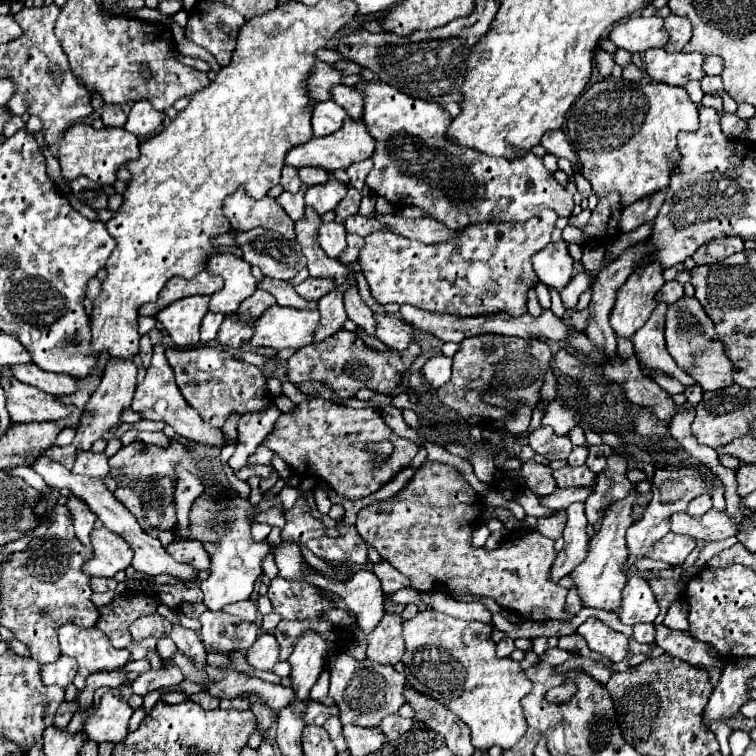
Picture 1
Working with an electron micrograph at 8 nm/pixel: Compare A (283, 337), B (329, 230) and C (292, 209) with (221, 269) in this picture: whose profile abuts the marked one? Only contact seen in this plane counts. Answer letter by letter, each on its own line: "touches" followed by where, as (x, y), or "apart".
A: apart
B: apart
C: apart

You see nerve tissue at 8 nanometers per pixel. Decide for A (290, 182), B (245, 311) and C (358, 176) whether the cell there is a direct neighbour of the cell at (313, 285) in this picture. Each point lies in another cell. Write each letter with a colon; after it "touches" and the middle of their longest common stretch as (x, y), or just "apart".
A: apart
B: apart
C: apart

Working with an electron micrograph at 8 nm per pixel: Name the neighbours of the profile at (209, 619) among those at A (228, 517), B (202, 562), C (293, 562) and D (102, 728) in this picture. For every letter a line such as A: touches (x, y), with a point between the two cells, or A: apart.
A: touches (214, 610)
B: apart
C: apart
D: apart

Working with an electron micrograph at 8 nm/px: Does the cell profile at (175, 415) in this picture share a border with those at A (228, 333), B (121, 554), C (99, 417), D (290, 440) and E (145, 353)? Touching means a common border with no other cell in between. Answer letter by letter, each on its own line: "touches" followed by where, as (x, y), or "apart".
A: apart
B: apart
C: touches (133, 395)
D: apart
E: touches (151, 357)

